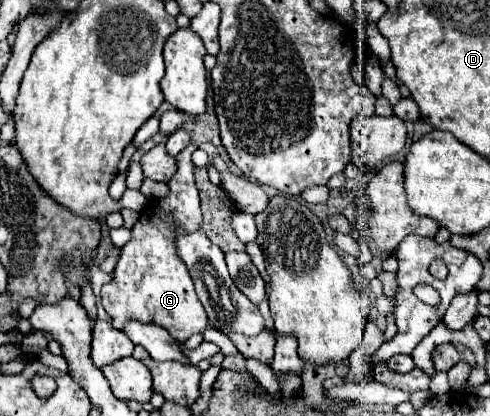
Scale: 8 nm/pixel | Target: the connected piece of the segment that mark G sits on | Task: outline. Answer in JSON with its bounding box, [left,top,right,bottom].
[102,144,208,342]

